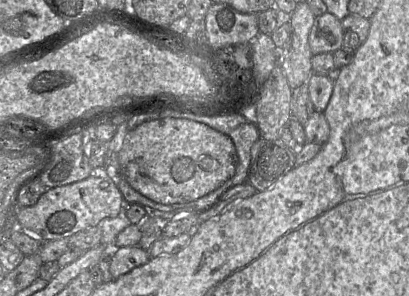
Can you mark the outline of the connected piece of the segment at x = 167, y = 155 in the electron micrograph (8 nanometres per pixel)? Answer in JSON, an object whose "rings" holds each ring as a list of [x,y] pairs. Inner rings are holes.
{"rings":[[[183,118],[150,120],[129,131],[118,153],[122,173],[137,191],[161,204],[195,201],[222,186],[236,172],[238,154],[226,134]]]}

